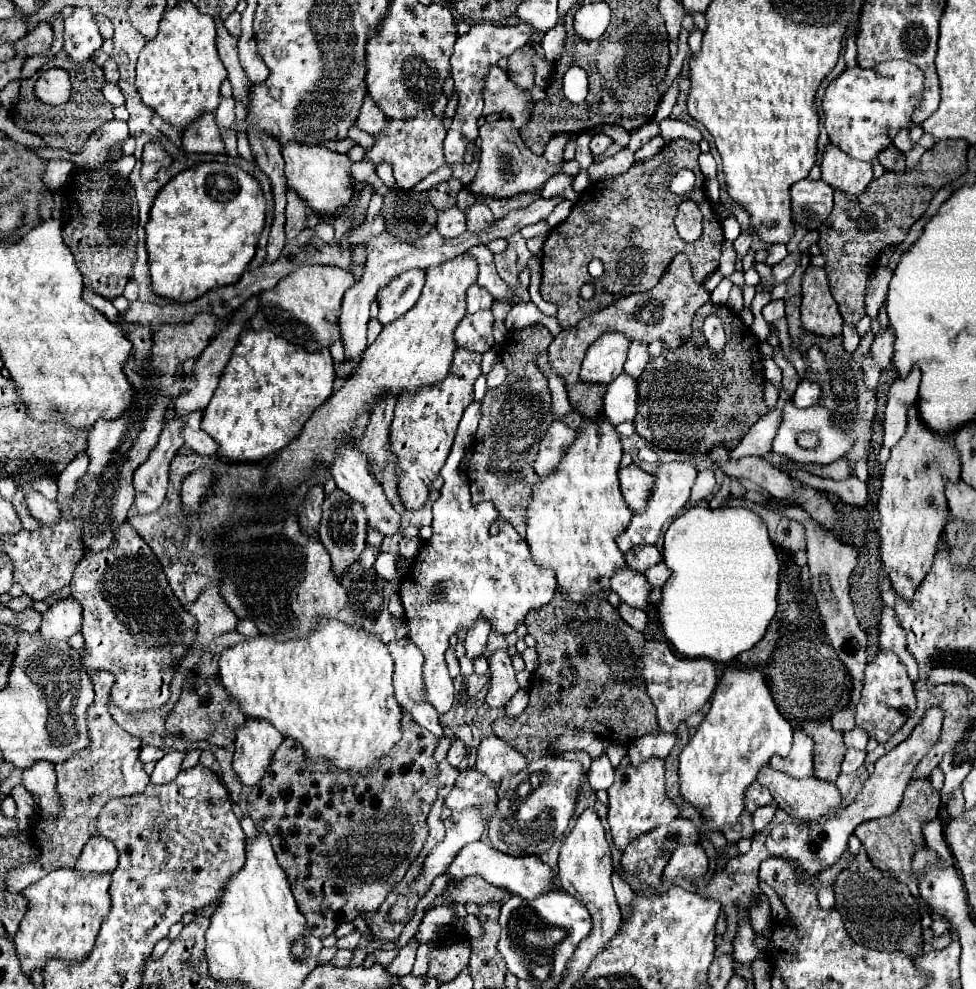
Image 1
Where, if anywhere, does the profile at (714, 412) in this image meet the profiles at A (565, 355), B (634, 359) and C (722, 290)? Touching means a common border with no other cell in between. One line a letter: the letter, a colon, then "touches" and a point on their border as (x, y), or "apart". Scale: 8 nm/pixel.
A: touches (691, 327)
B: touches (644, 369)
C: touches (717, 304)

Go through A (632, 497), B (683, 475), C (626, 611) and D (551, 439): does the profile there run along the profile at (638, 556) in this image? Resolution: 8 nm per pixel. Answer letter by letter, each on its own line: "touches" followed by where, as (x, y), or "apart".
A: apart
B: touches (638, 545)
C: apart
D: apart

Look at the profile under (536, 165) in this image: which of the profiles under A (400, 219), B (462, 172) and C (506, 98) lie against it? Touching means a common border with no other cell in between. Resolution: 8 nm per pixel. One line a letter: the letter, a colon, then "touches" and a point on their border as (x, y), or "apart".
A: apart
B: touches (475, 173)
C: touches (514, 123)

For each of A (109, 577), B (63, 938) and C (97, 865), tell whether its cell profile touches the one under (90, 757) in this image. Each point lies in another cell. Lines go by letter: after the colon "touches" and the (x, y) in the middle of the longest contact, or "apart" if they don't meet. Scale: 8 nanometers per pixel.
A: touches (113, 682)
B: touches (45, 875)
C: touches (81, 852)

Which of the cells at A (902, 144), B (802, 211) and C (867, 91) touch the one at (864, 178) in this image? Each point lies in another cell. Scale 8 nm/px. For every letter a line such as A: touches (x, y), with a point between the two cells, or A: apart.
A: apart
B: touches (828, 183)
C: touches (848, 153)

